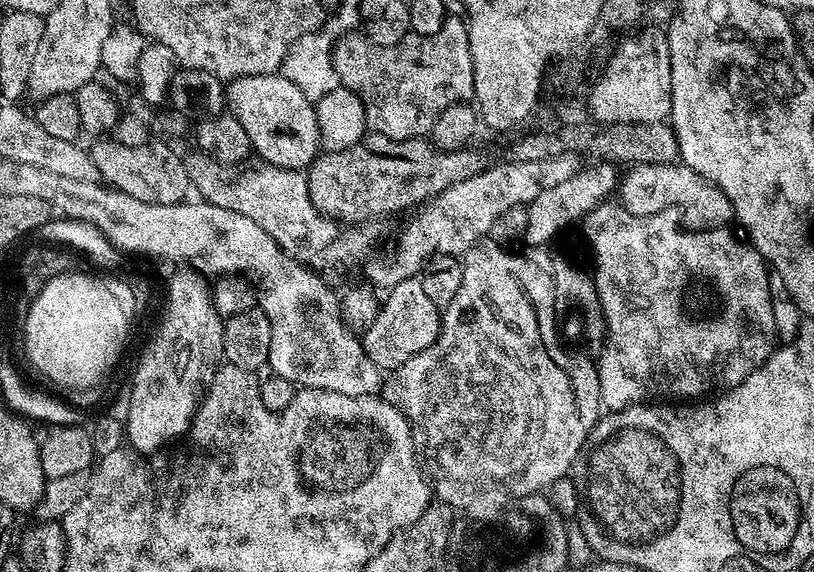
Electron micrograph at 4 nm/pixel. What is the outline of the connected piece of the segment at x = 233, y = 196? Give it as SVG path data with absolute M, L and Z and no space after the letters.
M267 162L248 164L248 180L240 188L220 188L220 208L249 217L276 241L288 255L310 262L323 251L336 233L311 209L304 191L301 171Z

